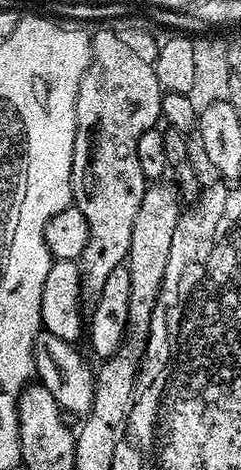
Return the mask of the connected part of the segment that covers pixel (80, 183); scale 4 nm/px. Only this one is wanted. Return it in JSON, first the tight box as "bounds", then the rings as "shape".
{"bounds":[71,30,162,308],"shape":[[[114,30],[93,31],[90,39],[90,63],[80,80],[80,88],[76,92],[76,120],[74,121],[75,142],[74,159],[71,164],[71,192],[73,194],[73,206],[88,220],[88,244],[84,244],[84,252],[78,262],[78,271],[82,274],[82,305],[86,308],[93,308],[98,305],[104,284],[108,284],[108,276],[119,269],[129,259],[130,245],[132,244],[132,224],[136,224],[136,212],[140,212],[140,200],[144,200],[144,192],[148,185],[148,179],[144,172],[140,172],[140,160],[136,156],[136,144],[140,144],[140,136],[144,132],[155,129],[162,117],[162,86],[156,80],[154,63],[149,57],[145,58],[136,47],[130,42],[125,42]]]}

